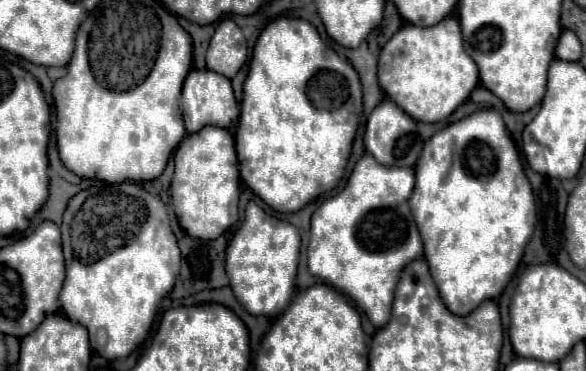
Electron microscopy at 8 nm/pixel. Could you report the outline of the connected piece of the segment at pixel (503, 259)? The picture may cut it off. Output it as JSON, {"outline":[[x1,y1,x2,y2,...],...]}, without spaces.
{"outline":[[483,109,435,133,425,141,423,153,415,165,415,175,409,207,425,245,431,277,451,313,471,313,481,301,501,295,519,269,523,249,535,227,533,191,501,115,495,113,495,109]]}

